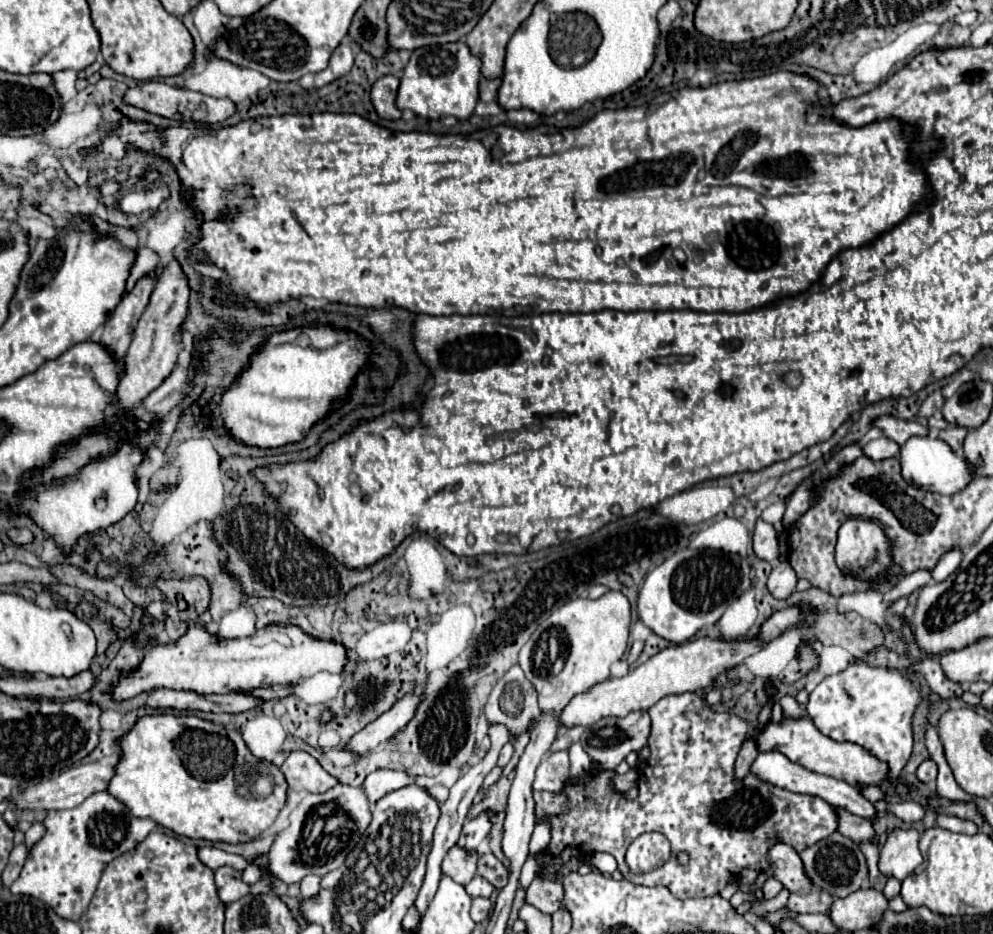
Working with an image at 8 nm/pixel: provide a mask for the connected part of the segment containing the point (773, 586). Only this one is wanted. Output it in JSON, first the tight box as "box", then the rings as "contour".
{"box":[768,561,798,599],"contour":[[[784,561],[772,569],[772,573],[768,577],[768,591],[776,599],[786,599],[796,589],[796,581],[798,581],[798,577],[796,577],[794,569],[790,567],[788,561]]]}

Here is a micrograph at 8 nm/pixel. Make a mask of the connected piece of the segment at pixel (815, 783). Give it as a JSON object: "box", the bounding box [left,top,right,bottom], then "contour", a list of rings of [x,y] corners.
{"box":[750,751,876,821],"contour":[[[768,751],[764,755],[758,755],[756,761],[752,763],[750,767],[750,773],[754,773],[760,781],[766,781],[766,783],[772,783],[776,787],[782,787],[782,789],[788,789],[792,793],[804,793],[804,795],[814,795],[814,797],[820,797],[824,799],[826,803],[832,803],[832,807],[840,807],[840,809],[846,809],[854,815],[860,815],[868,821],[872,821],[876,817],[876,807],[874,803],[870,803],[860,791],[858,787],[854,785],[848,785],[846,781],[838,781],[838,779],[832,779],[832,777],[826,777],[826,775],[818,775],[814,771],[808,771],[804,767],[800,767],[798,763],[792,763],[786,755],[780,755],[778,751]]]}

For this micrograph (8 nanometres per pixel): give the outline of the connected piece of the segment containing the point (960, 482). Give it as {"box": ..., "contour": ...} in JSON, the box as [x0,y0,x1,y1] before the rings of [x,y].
{"box":[899,437,974,495],"contour":[[[910,437],[900,448],[899,461],[901,464],[901,475],[908,483],[918,485],[918,487],[934,487],[934,493],[940,495],[952,495],[960,489],[964,489],[972,479],[974,471],[964,463],[962,457],[954,455],[948,443],[942,439],[932,439],[932,437]]]}

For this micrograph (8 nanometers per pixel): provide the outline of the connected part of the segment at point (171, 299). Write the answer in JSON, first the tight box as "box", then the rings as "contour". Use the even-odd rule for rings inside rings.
{"box":[116,259,190,409],"contour":[[[172,259],[158,277],[150,303],[138,321],[138,327],[132,337],[132,345],[124,357],[126,375],[124,379],[120,379],[120,387],[116,391],[120,409],[132,409],[136,403],[146,399],[174,369],[178,355],[184,349],[184,343],[180,339],[180,327],[190,313],[188,301],[190,301],[188,277],[182,271],[180,261]]]}

